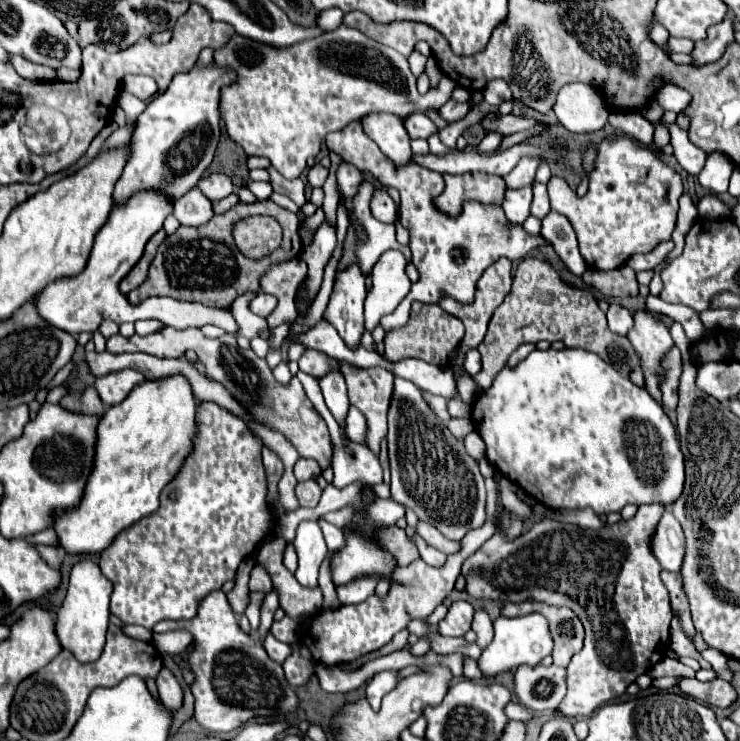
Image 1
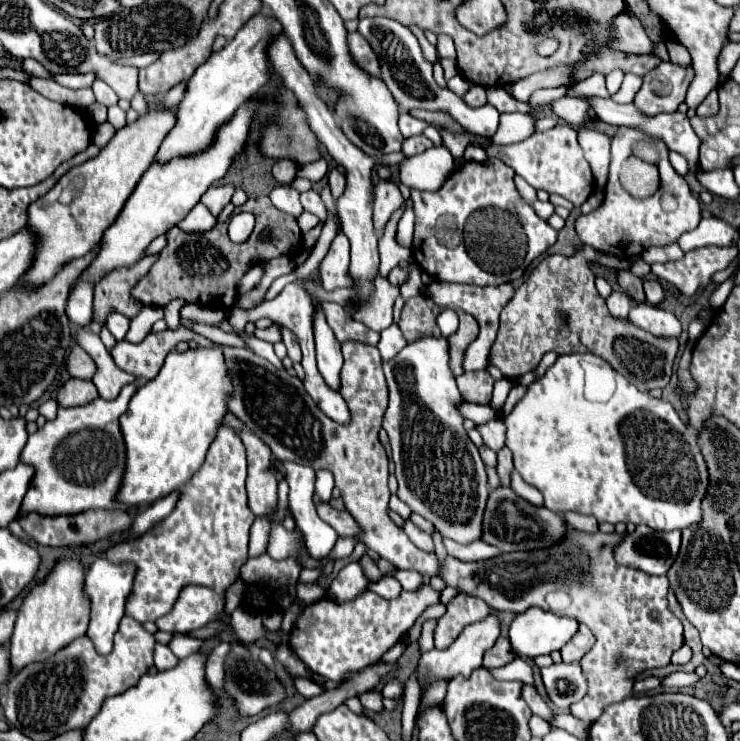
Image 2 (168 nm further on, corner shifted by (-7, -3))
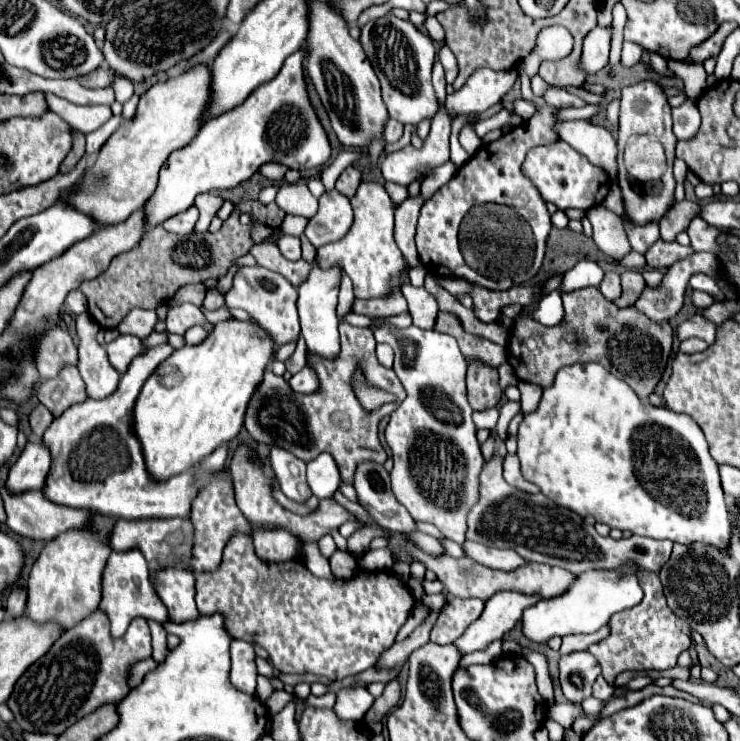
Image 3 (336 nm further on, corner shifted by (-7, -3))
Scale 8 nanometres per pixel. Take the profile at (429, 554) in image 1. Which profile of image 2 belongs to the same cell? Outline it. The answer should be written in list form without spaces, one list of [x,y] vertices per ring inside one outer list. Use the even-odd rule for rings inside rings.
[[[405,523],[403,531],[407,533],[407,537],[409,537],[419,549],[423,549],[423,551],[427,551],[427,553],[433,553],[433,551],[435,551],[435,545],[433,545],[433,539],[431,539],[429,533],[421,531],[421,529],[415,527],[413,523]]]

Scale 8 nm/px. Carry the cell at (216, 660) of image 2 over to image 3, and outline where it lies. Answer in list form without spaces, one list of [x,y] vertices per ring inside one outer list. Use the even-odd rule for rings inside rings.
[[[245,641],[231,643],[231,683],[239,691],[255,691],[257,667],[255,667],[255,651]]]

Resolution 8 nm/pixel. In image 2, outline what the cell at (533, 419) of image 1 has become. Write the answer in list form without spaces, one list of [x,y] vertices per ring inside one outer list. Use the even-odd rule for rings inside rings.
[[[571,353],[571,355],[561,355],[557,357],[557,361],[545,371],[545,375],[541,375],[539,379],[535,379],[529,387],[527,393],[523,395],[523,399],[511,409],[511,413],[503,415],[501,421],[505,423],[507,431],[505,431],[505,445],[511,449],[513,453],[513,461],[515,461],[515,471],[533,487],[537,487],[545,499],[545,507],[555,511],[555,513],[563,513],[563,511],[577,511],[583,515],[593,515],[597,517],[599,523],[607,521],[607,523],[635,523],[635,525],[649,525],[657,531],[673,531],[673,529],[685,529],[693,523],[701,521],[701,495],[705,495],[705,483],[707,483],[707,471],[705,471],[705,461],[703,455],[697,447],[697,437],[695,431],[689,427],[687,433],[687,425],[685,421],[677,415],[677,411],[673,409],[671,403],[663,401],[663,399],[655,399],[649,393],[639,391],[635,385],[631,385],[621,373],[617,373],[605,359],[593,355],[593,353]]]

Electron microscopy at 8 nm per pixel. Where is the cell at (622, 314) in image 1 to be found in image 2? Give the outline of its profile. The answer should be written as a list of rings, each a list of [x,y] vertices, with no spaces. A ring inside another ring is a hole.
[[[613,291],[611,297],[607,299],[607,307],[615,319],[627,319],[631,311],[631,299],[623,291]]]

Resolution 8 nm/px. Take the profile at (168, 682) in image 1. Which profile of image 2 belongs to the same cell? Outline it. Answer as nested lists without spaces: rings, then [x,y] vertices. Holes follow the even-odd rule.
[[[161,643],[155,645],[155,667],[159,671],[173,669],[177,663],[179,663],[179,659],[171,653],[171,649],[167,645],[161,645]]]

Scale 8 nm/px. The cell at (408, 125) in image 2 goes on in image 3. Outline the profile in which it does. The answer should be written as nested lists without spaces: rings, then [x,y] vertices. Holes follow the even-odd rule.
[[[389,119],[389,121],[385,123],[385,129],[383,129],[383,139],[385,139],[385,143],[395,143],[395,141],[401,139],[401,135],[403,135],[403,125],[397,123],[395,119]]]

